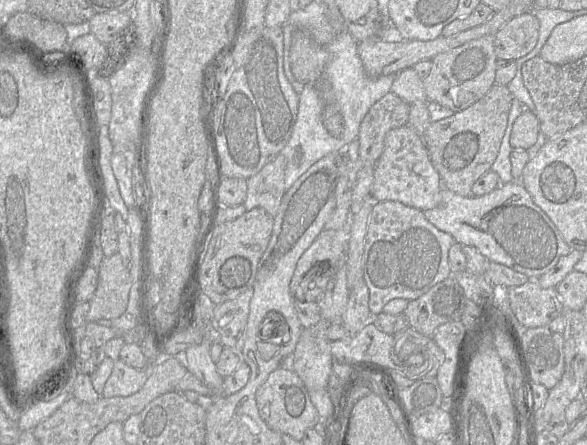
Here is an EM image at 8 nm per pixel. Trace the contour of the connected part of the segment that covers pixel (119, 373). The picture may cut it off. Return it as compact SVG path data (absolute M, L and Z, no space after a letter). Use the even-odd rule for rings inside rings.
M118 359L104 385L102 396L106 398L130 396L143 387L147 378L147 370L133 368Z

